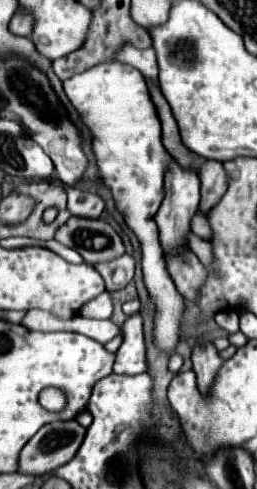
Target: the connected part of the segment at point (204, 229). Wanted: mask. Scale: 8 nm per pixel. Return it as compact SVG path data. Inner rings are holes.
M200 209L194 213L194 217L192 217L192 231L198 235L198 237L202 237L202 239L210 239L210 235L212 235L212 231L210 231L210 227L208 227L208 221L206 221L206 215L202 215L200 213Z

